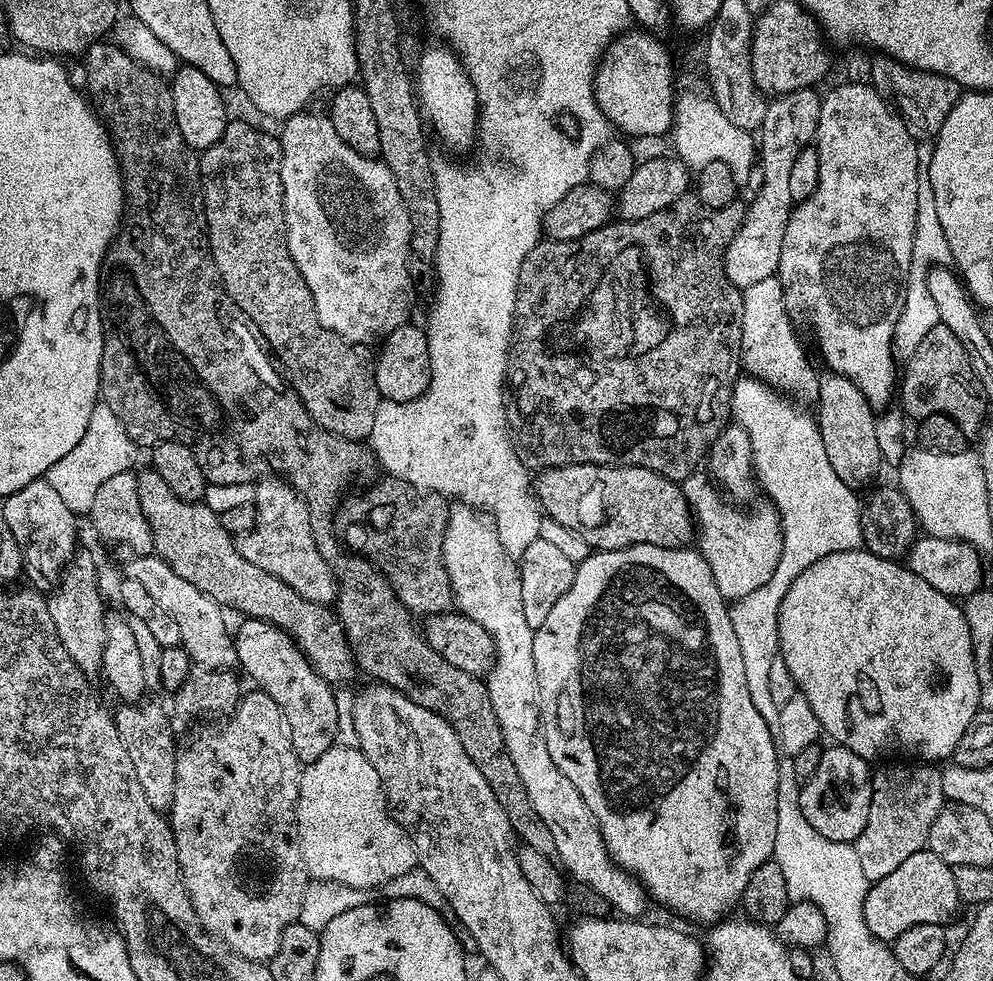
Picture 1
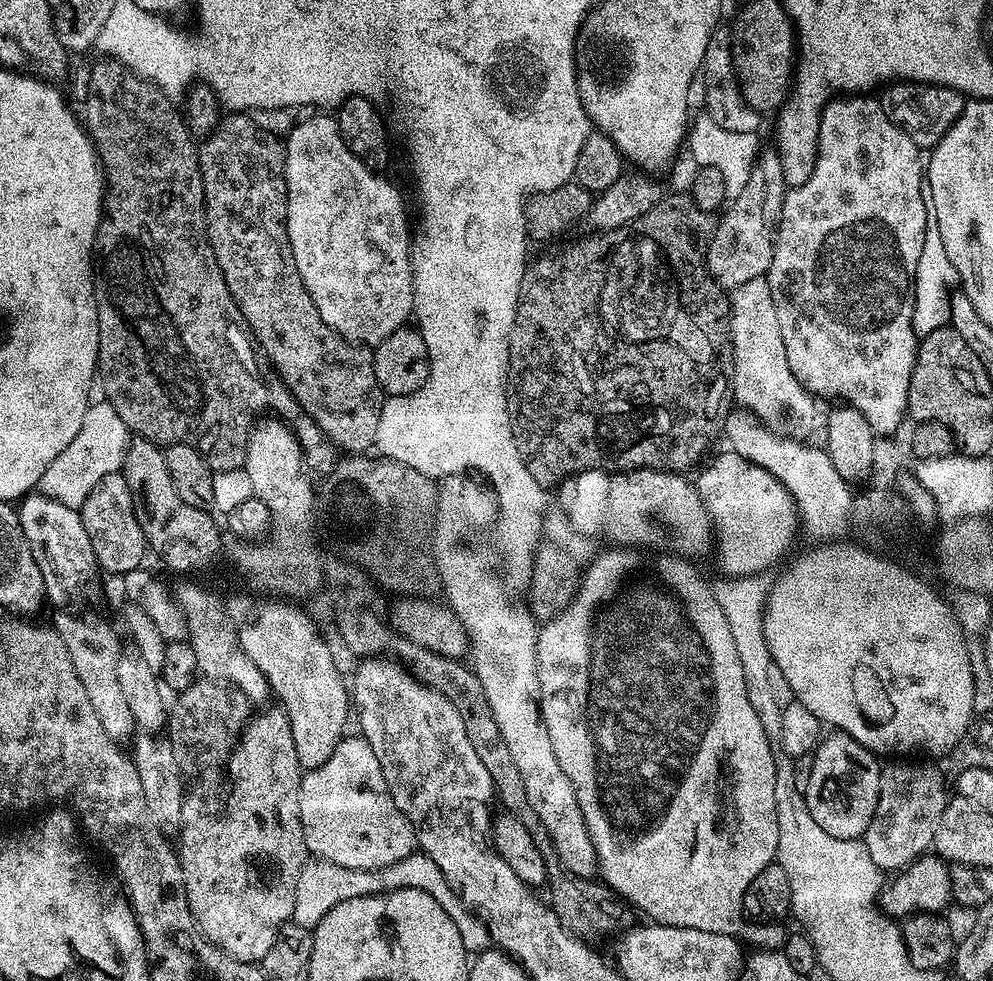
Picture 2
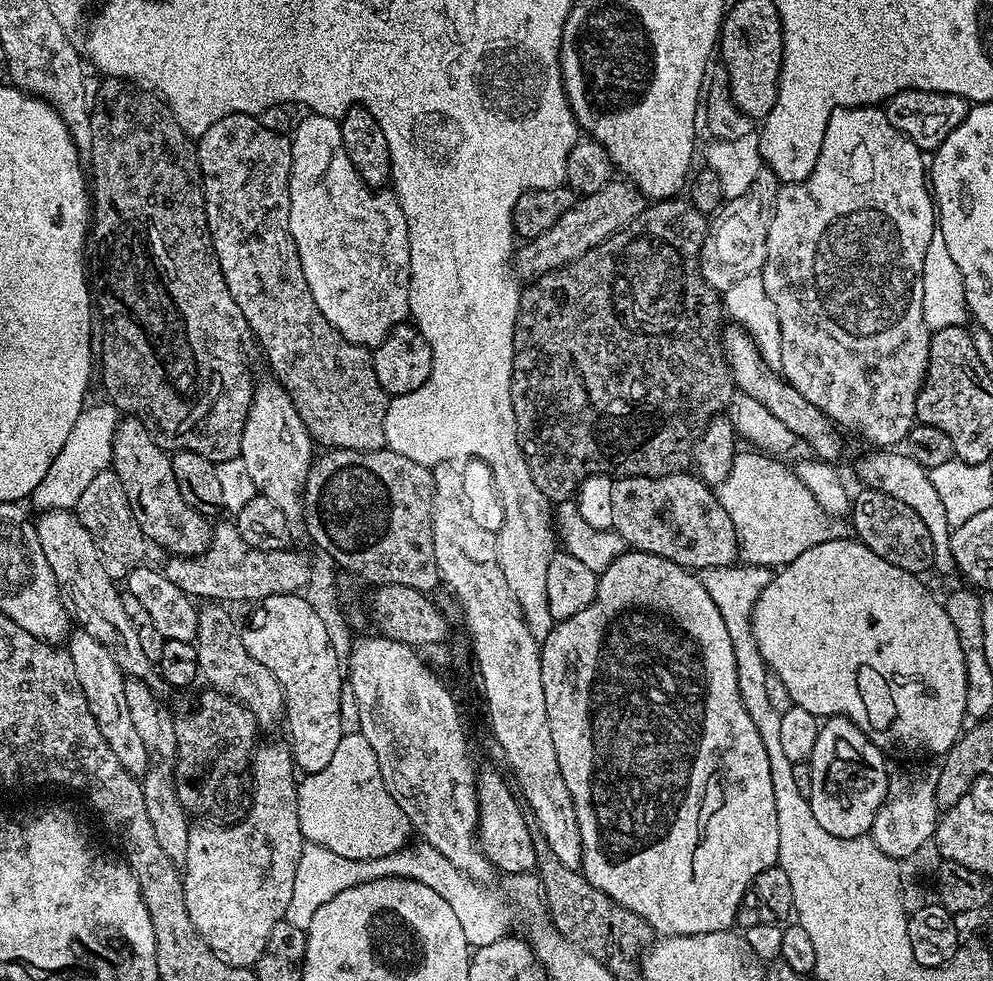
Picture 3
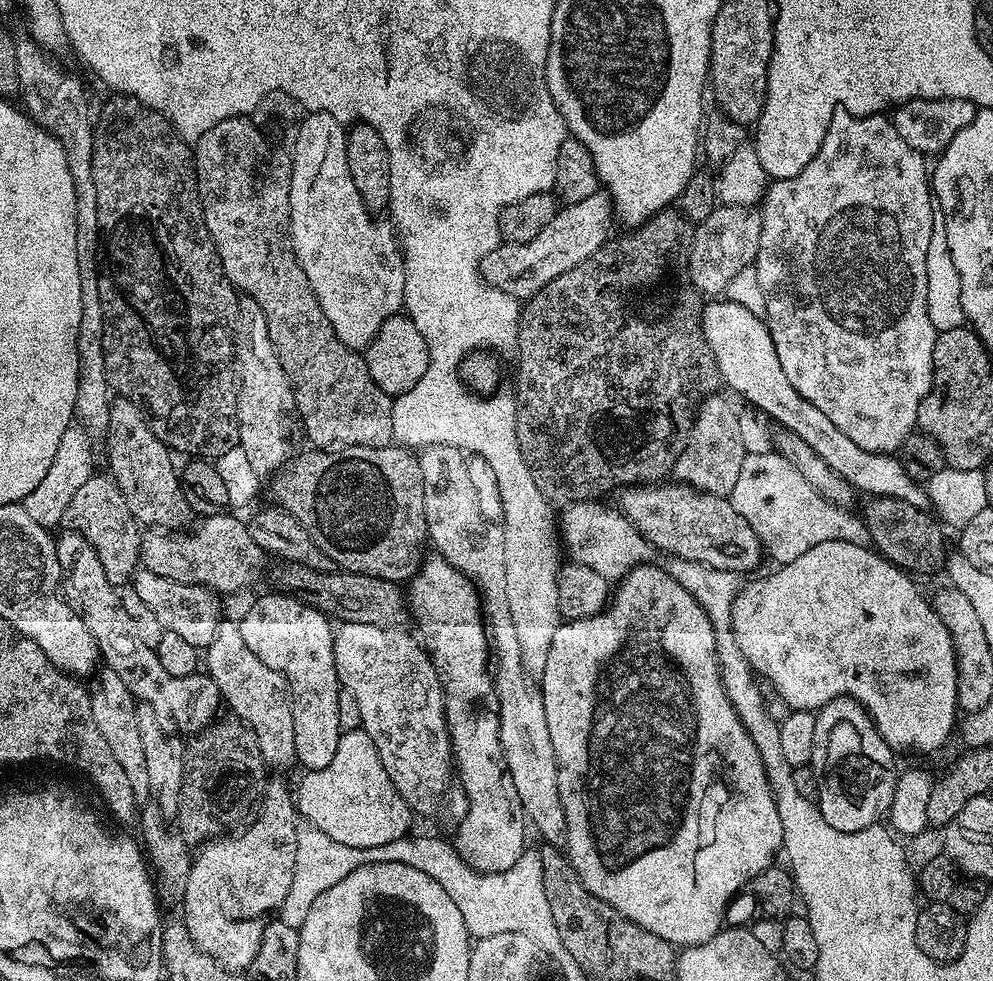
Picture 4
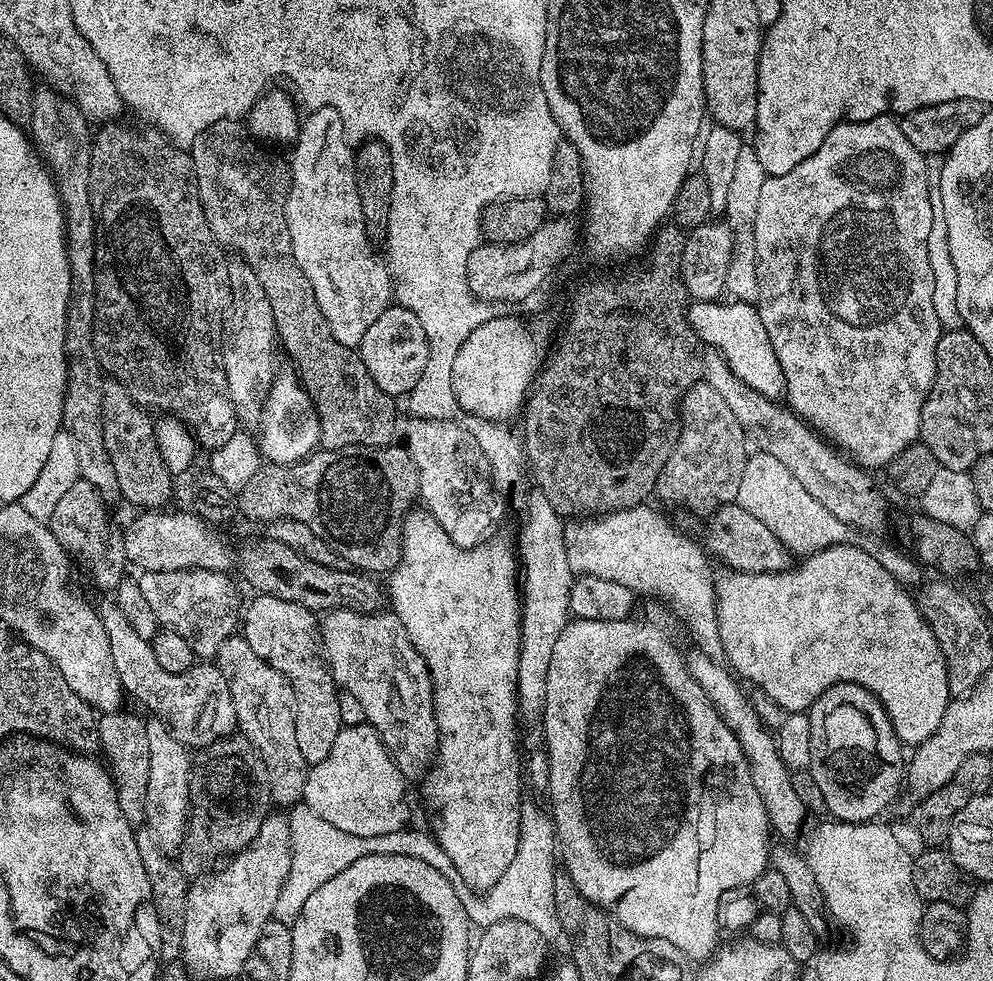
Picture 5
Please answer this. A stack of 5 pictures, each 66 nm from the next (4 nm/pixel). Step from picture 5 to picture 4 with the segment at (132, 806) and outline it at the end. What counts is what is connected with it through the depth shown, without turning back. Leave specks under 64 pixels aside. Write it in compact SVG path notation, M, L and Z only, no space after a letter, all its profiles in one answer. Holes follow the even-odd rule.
M107 666L99 669L95 680L96 689L93 687L90 692L94 710L94 726L98 726L98 734L102 734L110 750L114 750L114 758L118 758L122 771L126 773L126 778L130 782L130 790L137 798L147 797L152 787L150 786L150 774L146 771L146 753L142 747L142 734L138 730L138 718L136 717L138 701L130 694L130 690L126 690L122 678L118 678L118 674L114 674L114 670L110 670Z

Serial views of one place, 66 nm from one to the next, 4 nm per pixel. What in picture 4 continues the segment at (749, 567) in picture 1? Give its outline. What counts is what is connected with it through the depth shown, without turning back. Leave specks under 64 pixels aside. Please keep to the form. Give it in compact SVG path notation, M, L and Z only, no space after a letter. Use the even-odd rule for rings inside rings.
M775 450L766 454L745 455L742 471L738 473L738 482L734 482L734 490L730 499L734 510L738 510L738 514L742 514L746 522L750 522L754 534L758 534L761 549L767 555L769 552L776 559L777 565L794 562L798 554L806 554L806 550L819 546L822 542L837 540L863 545L869 543L868 531L859 515L851 516L851 511L838 508L826 498L822 498L813 490L810 482L806 482L806 478L802 478L802 474L798 474L798 470L790 466L788 459Z

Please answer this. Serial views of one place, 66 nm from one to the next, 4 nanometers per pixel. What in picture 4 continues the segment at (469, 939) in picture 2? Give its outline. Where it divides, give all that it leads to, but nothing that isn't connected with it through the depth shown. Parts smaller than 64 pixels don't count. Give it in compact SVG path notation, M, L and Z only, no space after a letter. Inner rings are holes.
M301 826L298 830L298 854L294 858L294 882L290 882L290 894L286 894L286 902L282 902L278 919L286 922L286 926L300 928L302 922L306 922L306 914L310 914L310 906L314 906L318 894L326 894L330 886L342 882L346 874L358 870L364 864L380 862L402 863L414 866L414 870L422 870L422 874L430 874L430 878L434 878L434 882L438 882L438 886L450 894L454 906L458 906L469 937L481 940L490 938L490 934L526 934L526 938L534 938L534 942L538 942L545 957L552 959L553 956L560 964L573 963L558 936L553 911L546 900L542 858L536 850L526 850L501 872L460 876L462 861L459 852L449 841L447 844L436 836L409 834L394 842L386 842L386 846L355 848L334 842L334 838L322 834L322 830Z

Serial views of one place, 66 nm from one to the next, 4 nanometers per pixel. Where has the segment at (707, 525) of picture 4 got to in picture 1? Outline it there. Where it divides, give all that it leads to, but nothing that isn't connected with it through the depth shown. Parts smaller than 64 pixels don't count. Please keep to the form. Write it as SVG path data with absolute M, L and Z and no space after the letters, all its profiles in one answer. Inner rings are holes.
M564 464L560 468L546 468L535 477L534 495L540 501L543 515L547 519L571 528L588 543L589 549L598 552L622 550L639 544L686 548L693 543L698 532L692 505L684 497L683 487L677 481L667 480L662 474L642 466Z

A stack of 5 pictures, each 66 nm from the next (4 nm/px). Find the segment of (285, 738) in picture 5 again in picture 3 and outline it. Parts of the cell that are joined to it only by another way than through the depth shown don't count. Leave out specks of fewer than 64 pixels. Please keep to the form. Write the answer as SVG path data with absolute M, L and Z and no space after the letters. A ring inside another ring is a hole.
M208 602L203 607L196 617L194 641L200 676L208 679L215 691L224 692L246 706L246 710L254 714L261 729L272 728L279 720L281 723L285 719L284 691L282 686L278 686L278 678L274 678L274 674L270 674L270 670L266 670L262 662L254 662L254 658L250 658L246 646L242 646L240 628L232 621L232 616L224 609L227 607L223 603Z

